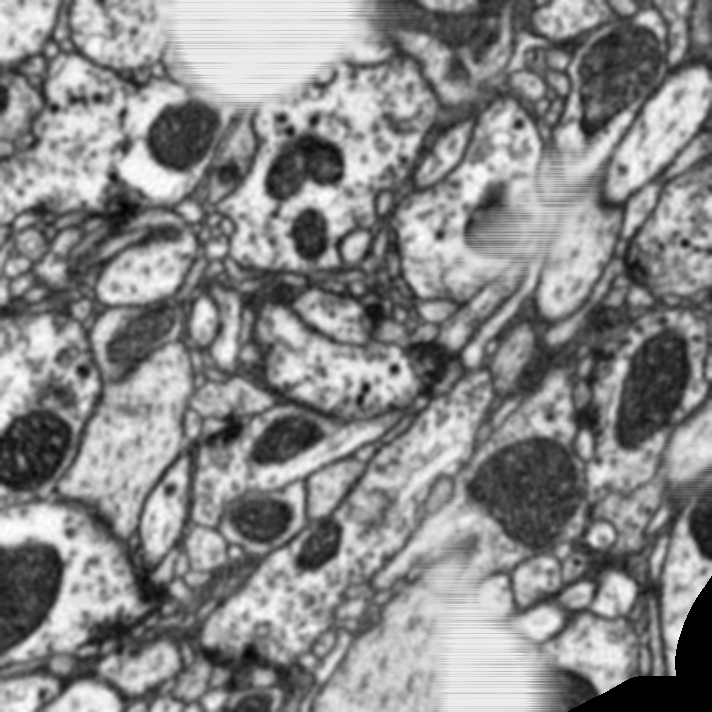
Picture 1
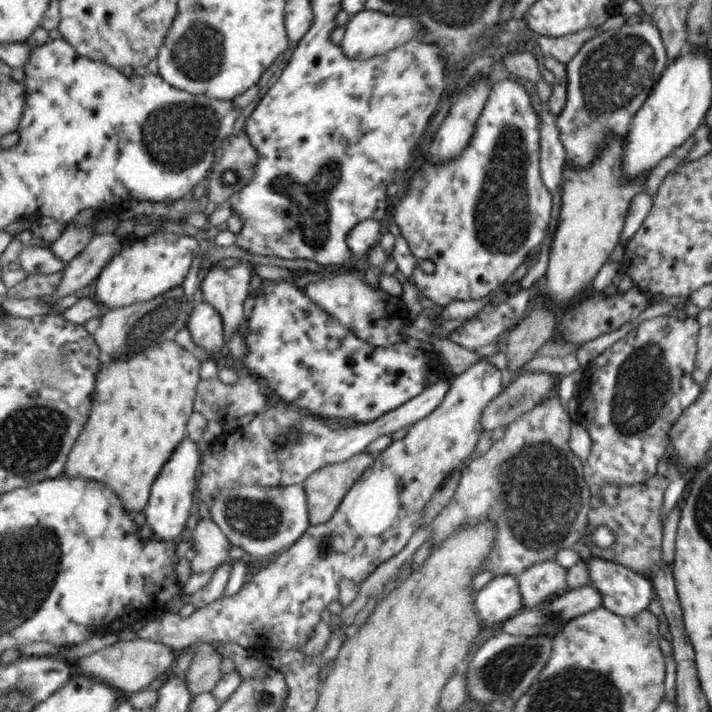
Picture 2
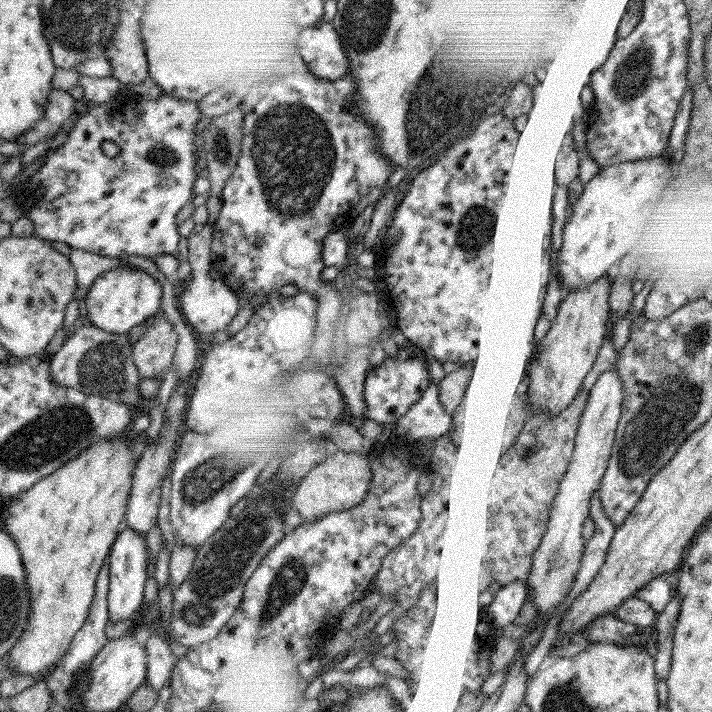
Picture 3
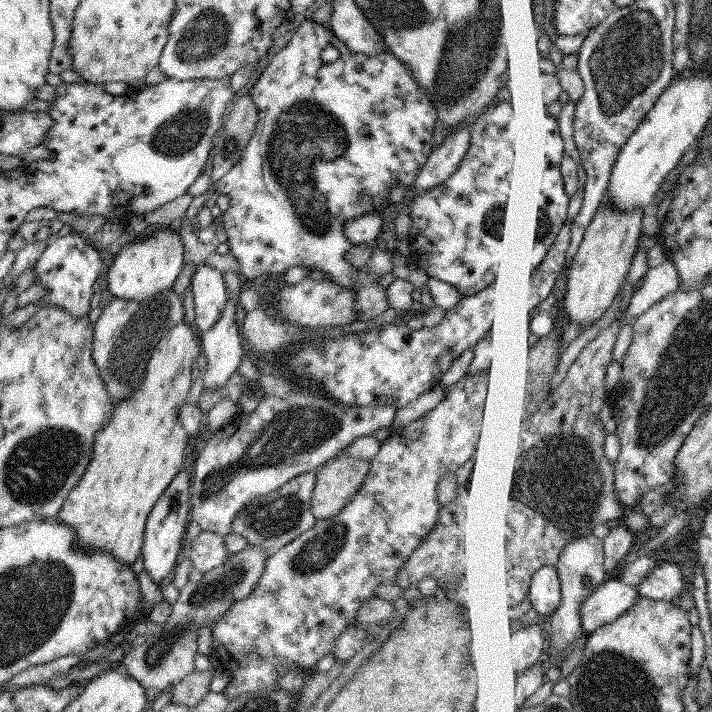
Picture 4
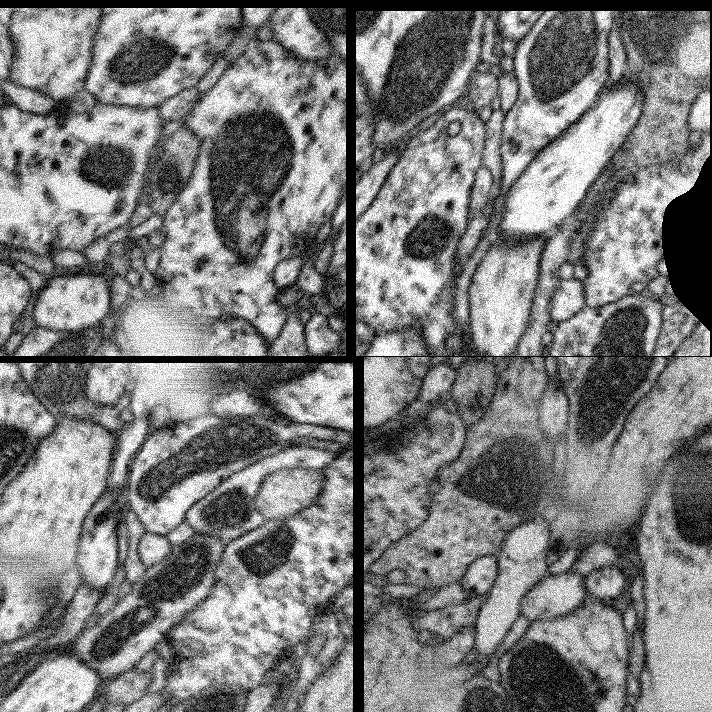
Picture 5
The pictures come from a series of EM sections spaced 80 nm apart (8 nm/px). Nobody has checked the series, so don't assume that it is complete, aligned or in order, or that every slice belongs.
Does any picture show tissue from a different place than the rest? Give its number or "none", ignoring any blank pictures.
none

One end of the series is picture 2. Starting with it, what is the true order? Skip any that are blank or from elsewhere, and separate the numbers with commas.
2, 1, 4, 5, 3

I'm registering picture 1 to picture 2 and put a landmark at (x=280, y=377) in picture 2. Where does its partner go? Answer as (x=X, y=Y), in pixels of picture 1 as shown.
(x=274, y=381)

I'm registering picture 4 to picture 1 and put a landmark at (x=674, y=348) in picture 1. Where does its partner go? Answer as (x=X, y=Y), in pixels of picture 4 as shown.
(x=704, y=329)

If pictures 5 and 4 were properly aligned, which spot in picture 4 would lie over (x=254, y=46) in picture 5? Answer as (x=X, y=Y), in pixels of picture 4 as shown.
(x=302, y=33)

